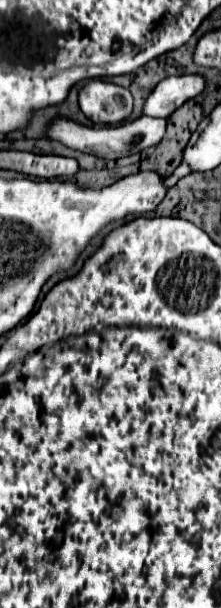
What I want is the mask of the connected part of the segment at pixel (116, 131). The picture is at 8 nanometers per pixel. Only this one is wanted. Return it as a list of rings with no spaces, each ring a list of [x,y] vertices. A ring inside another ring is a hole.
[[[144,115],[144,117],[140,117],[140,119],[132,121],[132,123],[94,129],[94,127],[86,127],[86,125],[80,125],[76,121],[58,117],[50,125],[48,133],[50,133],[50,139],[56,139],[56,141],[72,147],[72,149],[78,149],[78,151],[84,151],[84,153],[92,153],[92,155],[100,155],[104,159],[120,159],[120,157],[126,157],[126,155],[132,155],[132,153],[138,153],[142,149],[148,149],[148,147],[156,145],[164,137],[166,125],[168,125],[168,119],[146,117]]]

